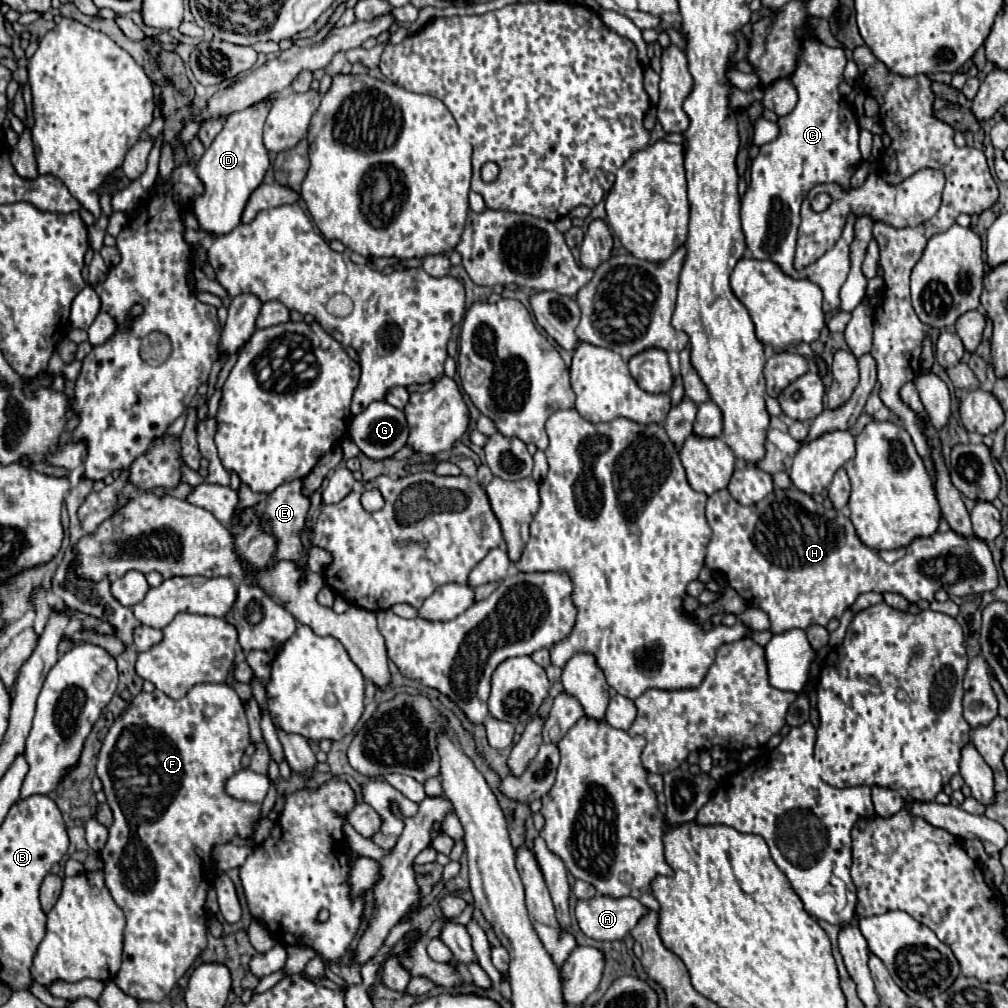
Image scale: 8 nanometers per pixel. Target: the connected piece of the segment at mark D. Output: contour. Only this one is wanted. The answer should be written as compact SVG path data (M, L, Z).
M261 101L253 107L237 111L225 119L223 131L215 137L211 147L197 163L197 177L203 183L203 193L193 199L193 213L199 221L199 229L211 235L225 235L241 223L243 209L249 195L261 185L269 167L269 153L263 145L263 125L269 111L269 103Z

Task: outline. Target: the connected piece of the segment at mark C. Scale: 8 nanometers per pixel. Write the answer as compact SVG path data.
M807 39L803 43L801 49L801 57L797 63L795 73L791 75L791 81L799 93L799 101L795 105L795 109L785 115L779 117L777 125L779 125L779 135L777 139L773 139L771 143L765 143L759 151L759 155L751 161L751 181L745 189L745 195L741 197L741 227L747 239L747 247L751 251L753 259L767 259L773 261L781 267L781 271L793 279L809 279L815 285L821 287L823 291L823 311L825 313L833 313L839 309L839 289L847 279L849 273L849 265L851 265L851 243L853 243L853 225L855 225L855 213L849 213L847 217L847 225L845 231L841 235L841 239L835 243L835 247L825 253L821 257L821 261L811 263L811 269L803 269L803 273L795 271L793 267L793 255L795 255L795 239L797 239L797 227L799 227L799 207L801 201L807 197L807 193L819 185L819 183L837 183L841 185L845 191L851 189L851 177L857 171L859 163L861 163L861 151L859 151L859 125L855 119L855 113L851 109L851 105L845 101L845 97L841 97L839 93L839 83L843 79L843 71L847 65L847 57L845 51L841 47L829 47L819 39Z

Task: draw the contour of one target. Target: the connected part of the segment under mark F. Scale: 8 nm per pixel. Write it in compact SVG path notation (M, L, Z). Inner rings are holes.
M199 683L195 685L183 699L171 699L165 693L155 689L153 692L141 691L129 707L121 713L117 719L117 725L111 725L101 751L97 759L97 777L103 783L103 793L107 797L107 803L113 811L113 825L109 827L109 839L105 843L105 849L101 849L101 859L103 859L103 873L105 873L105 885L115 899L115 903L125 911L127 917L127 927L125 927L125 945L123 945L123 963L113 979L115 985L129 997L135 999L145 999L145 1001L161 1001L177 983L181 975L193 965L195 957L207 947L207 919L205 919L205 897L207 891L211 889L211 881L215 879L215 867L211 859L211 849L221 843L233 841L233 837L249 837L249 821L261 813L259 803L249 803L249 801L237 801L235 797L229 797L225 793L225 781L233 777L233 773L241 771L241 757L249 745L249 727L247 727L247 717L245 717L245 707L239 699L239 695L227 685L227 683Z

